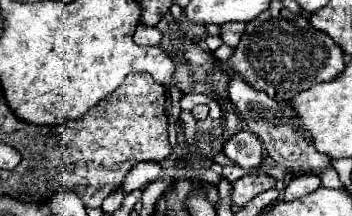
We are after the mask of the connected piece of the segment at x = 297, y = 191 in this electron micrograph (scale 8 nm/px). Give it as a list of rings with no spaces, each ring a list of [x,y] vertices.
[[[304,174],[298,178],[292,178],[290,184],[284,188],[284,200],[298,200],[310,192],[314,192],[316,188],[320,188],[320,178],[312,176],[312,174]]]

